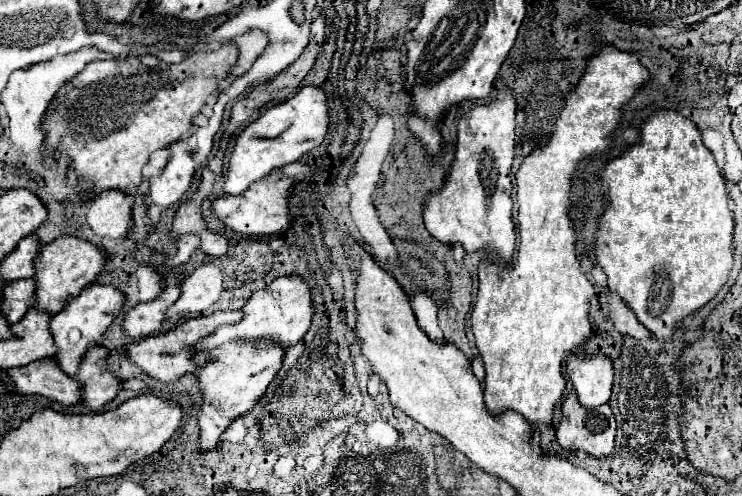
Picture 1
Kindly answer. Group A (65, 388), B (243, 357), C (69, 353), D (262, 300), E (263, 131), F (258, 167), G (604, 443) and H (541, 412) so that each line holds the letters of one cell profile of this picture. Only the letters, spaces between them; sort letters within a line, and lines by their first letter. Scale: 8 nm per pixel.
A
B
C
D
E F
G
H

